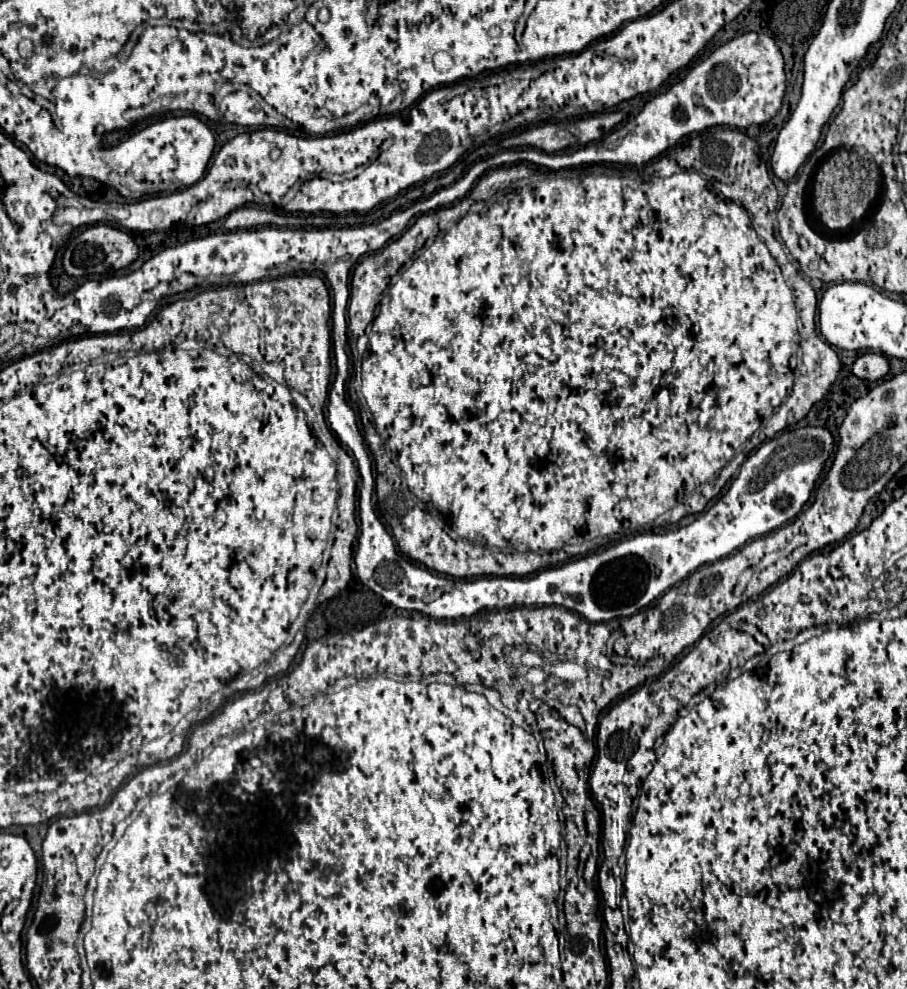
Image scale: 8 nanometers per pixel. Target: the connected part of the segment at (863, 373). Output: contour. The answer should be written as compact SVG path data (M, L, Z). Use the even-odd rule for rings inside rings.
M865 353L853 363L853 373L859 379L867 381L879 381L887 375L887 371L889 371L889 361L879 353Z

